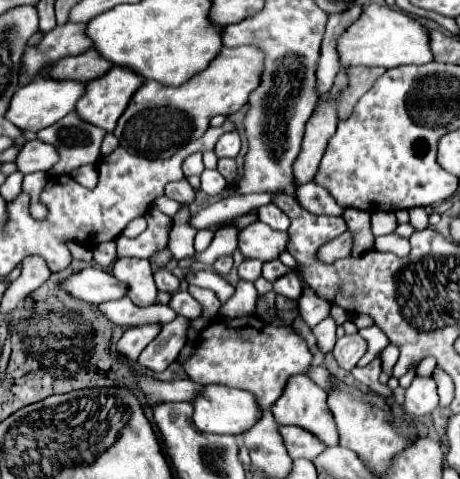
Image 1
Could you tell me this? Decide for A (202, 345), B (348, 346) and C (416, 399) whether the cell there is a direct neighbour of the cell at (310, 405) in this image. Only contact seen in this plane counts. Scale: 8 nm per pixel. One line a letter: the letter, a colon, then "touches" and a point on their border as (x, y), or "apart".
A: touches (285, 386)
B: apart
C: apart

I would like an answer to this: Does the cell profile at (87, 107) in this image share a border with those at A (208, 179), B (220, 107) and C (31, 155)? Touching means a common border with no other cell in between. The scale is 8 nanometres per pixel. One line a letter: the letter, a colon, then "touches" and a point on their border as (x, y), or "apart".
A: apart
B: touches (127, 106)
C: apart

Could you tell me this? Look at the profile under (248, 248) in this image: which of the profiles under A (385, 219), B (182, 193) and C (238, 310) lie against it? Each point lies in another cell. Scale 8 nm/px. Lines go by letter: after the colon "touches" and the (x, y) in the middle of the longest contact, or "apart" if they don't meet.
A: apart
B: apart
C: apart

